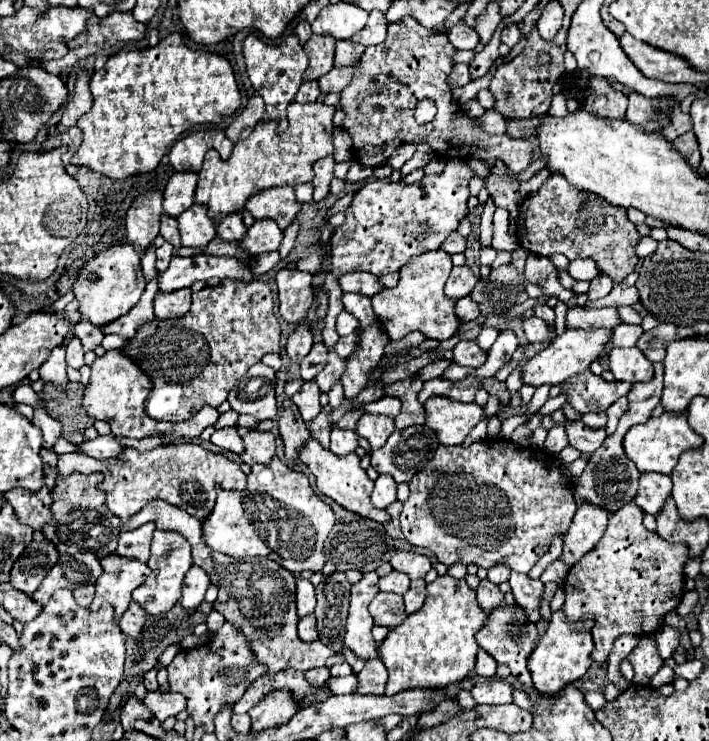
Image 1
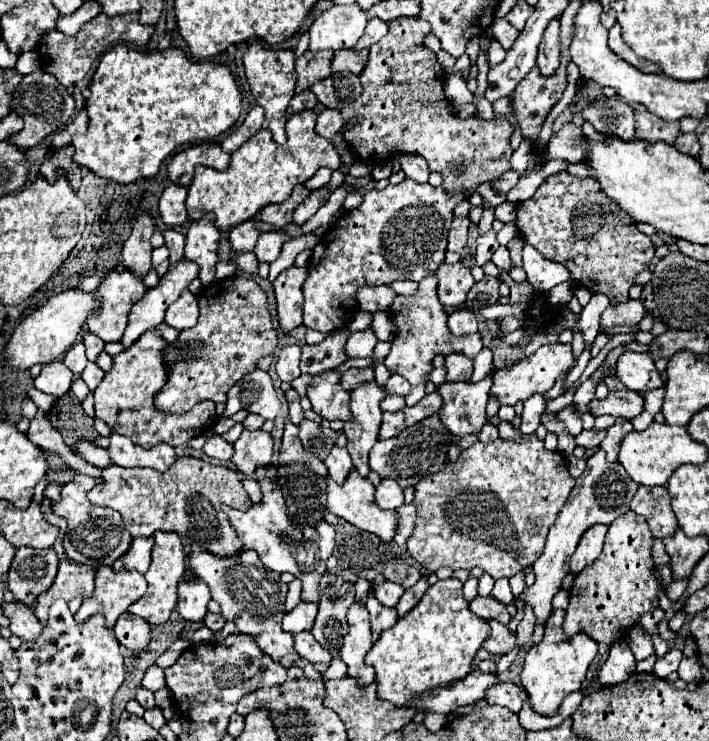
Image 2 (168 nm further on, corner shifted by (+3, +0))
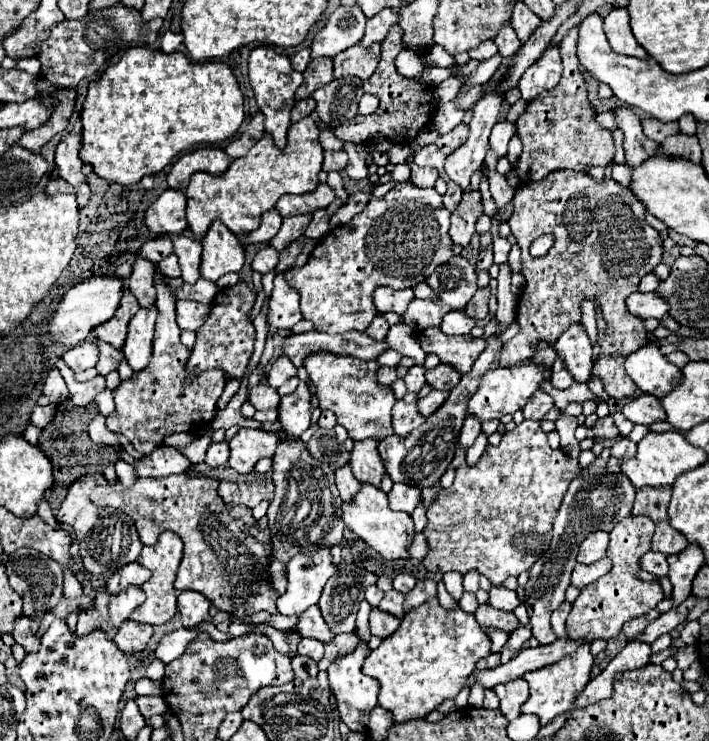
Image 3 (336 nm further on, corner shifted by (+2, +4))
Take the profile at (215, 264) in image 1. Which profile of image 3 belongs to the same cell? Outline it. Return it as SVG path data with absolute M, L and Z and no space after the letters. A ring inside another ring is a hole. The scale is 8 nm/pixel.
M152 306L150 310L140 308L138 314L130 320L128 338L126 338L126 346L122 348L122 352L132 372L142 372L150 362L156 316L158 316L158 310Z

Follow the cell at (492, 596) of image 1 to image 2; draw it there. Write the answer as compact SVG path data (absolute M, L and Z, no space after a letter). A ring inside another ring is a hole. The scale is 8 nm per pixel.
M477 596L477 598L469 604L469 608L471 608L473 614L477 614L477 616L483 618L483 620L497 618L499 622L505 622L505 624L509 624L509 620L511 620L511 616L507 614L505 606L503 606L499 600L491 598L491 596Z

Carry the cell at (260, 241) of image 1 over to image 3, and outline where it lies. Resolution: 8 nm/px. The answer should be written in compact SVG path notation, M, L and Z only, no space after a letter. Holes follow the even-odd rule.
M266 246L256 254L256 258L252 262L252 268L260 274L268 274L276 268L276 264L278 264L278 252L272 246Z

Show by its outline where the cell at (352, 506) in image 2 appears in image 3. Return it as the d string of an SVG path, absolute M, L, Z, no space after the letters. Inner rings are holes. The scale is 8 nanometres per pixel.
M362 484L360 492L356 494L356 500L354 502L344 502L342 522L358 538L362 538L370 548L374 548L384 560L398 560L398 558L406 560L406 558L410 558L408 544L412 544L412 538L416 534L412 516L390 510L388 496L380 488L370 486L370 484Z

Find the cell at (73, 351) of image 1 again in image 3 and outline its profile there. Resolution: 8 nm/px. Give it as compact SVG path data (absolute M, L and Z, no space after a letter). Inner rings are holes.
M96 340L82 342L82 344L66 350L62 360L68 364L68 368L72 372L82 372L82 370L94 368L98 362L98 342Z

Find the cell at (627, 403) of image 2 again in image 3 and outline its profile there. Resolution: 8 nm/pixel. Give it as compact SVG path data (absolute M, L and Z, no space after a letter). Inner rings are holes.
M642 394L642 396L636 396L634 400L628 400L622 406L622 414L634 424L644 424L648 428L658 420L666 420L660 400L650 394Z

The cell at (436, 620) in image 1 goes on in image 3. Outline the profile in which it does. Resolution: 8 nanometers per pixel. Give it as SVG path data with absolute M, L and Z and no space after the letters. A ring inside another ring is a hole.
M430 598L418 608L406 612L400 628L390 638L384 638L378 650L372 650L366 656L362 672L380 682L378 704L392 714L394 722L408 722L416 718L426 718L444 700L456 698L456 694L466 686L468 676L474 672L476 662L486 658L488 654L490 654L490 640L472 614L466 614L460 608L454 612L442 610L442 606L438 606L438 600Z

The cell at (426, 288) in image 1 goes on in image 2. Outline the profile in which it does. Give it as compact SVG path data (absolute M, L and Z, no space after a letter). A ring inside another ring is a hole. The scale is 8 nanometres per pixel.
M429 274L421 280L419 290L413 296L397 296L393 304L389 306L389 316L397 328L393 346L389 356L385 358L385 366L392 374L401 374L409 380L411 392L405 398L407 406L417 404L425 396L425 385L429 372L433 370L433 358L437 354L451 354L451 352L463 352L469 358L475 358L477 352L483 348L479 334L467 334L467 336L455 336L447 326L447 312L441 306L437 298L437 274Z

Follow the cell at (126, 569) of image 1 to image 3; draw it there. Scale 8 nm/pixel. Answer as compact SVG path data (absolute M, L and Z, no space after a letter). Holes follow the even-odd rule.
M104 588L96 590L94 610L78 612L78 636L90 634L90 630L104 630L110 638L118 632L120 624L130 618L130 614L144 602L142 590L126 590L118 596L106 594Z

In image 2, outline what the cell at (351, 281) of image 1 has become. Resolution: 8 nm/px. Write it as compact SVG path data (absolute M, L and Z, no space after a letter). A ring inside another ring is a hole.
M361 286L357 290L359 308L365 312L387 310L397 294L389 286Z

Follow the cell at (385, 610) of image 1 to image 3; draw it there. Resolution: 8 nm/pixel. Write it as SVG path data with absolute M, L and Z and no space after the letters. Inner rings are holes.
M372 608L372 612L370 612L370 630L372 630L374 636L388 638L398 630L398 626L400 626L398 618L394 618L392 614L386 614L378 608Z

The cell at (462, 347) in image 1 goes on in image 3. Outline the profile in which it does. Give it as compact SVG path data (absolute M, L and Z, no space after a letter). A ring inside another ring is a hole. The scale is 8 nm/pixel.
M438 364L436 368L426 372L426 382L434 390L452 390L460 382L460 374L456 370L450 370L450 366Z

